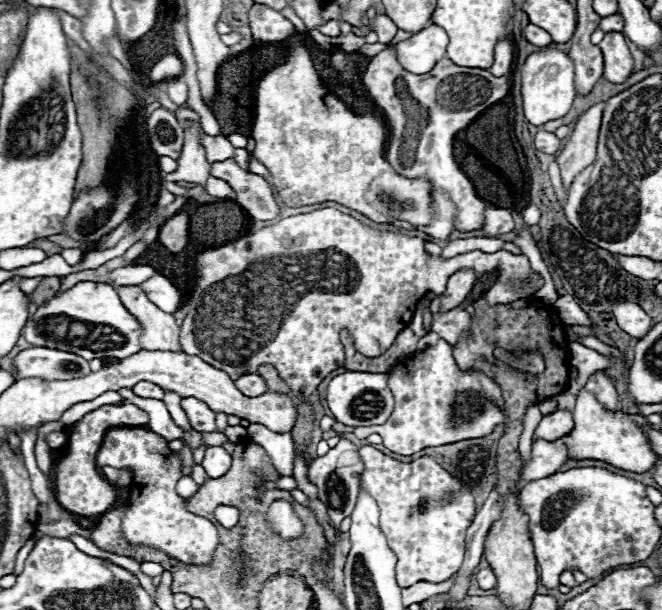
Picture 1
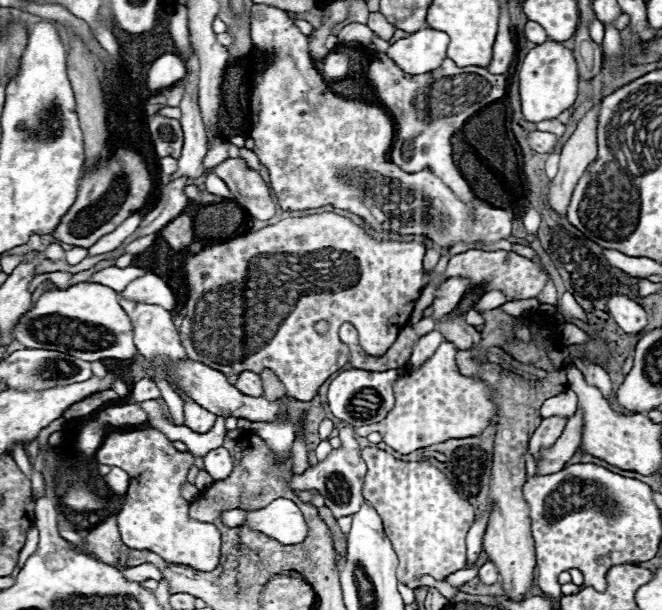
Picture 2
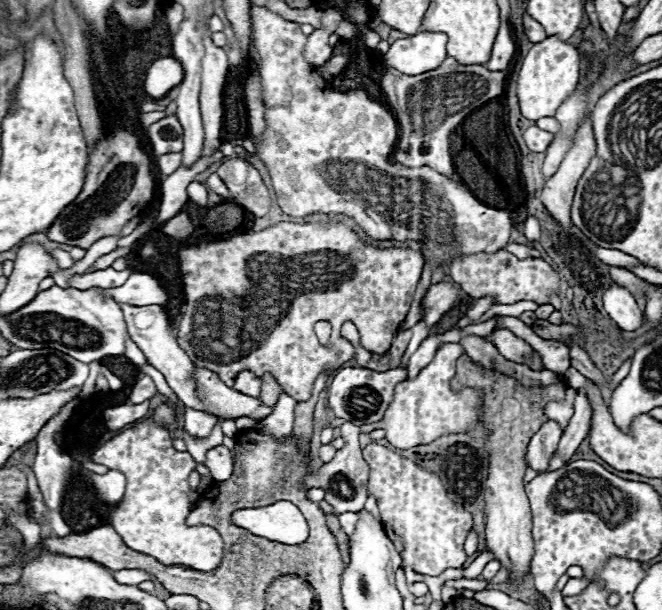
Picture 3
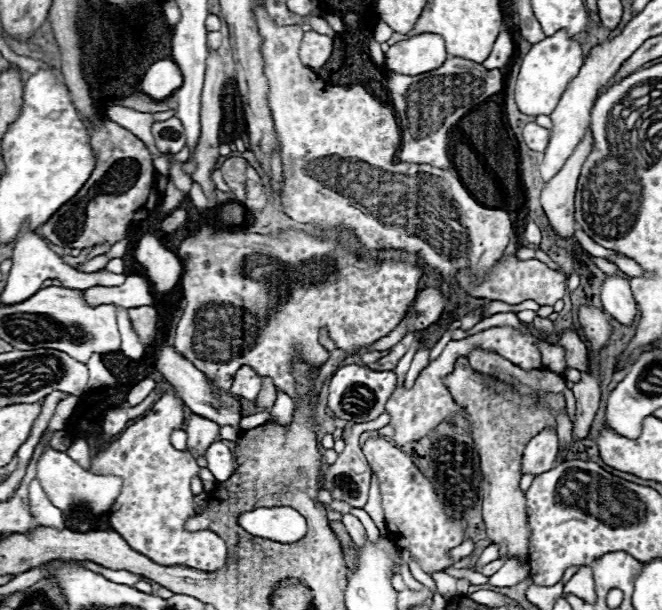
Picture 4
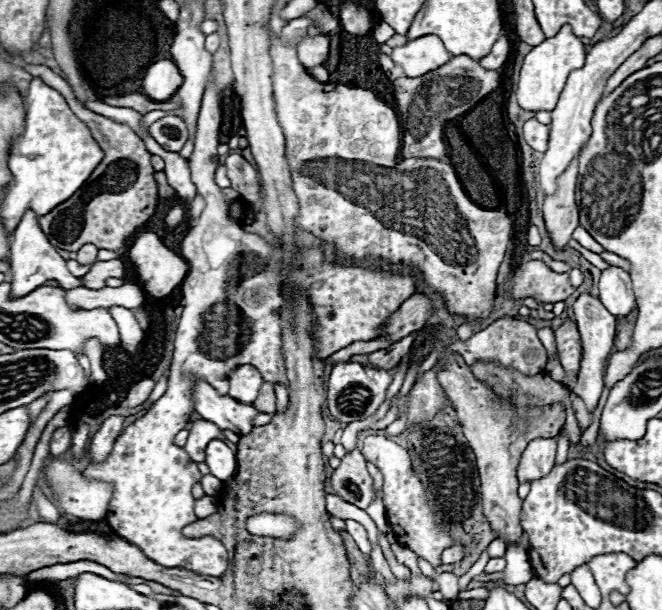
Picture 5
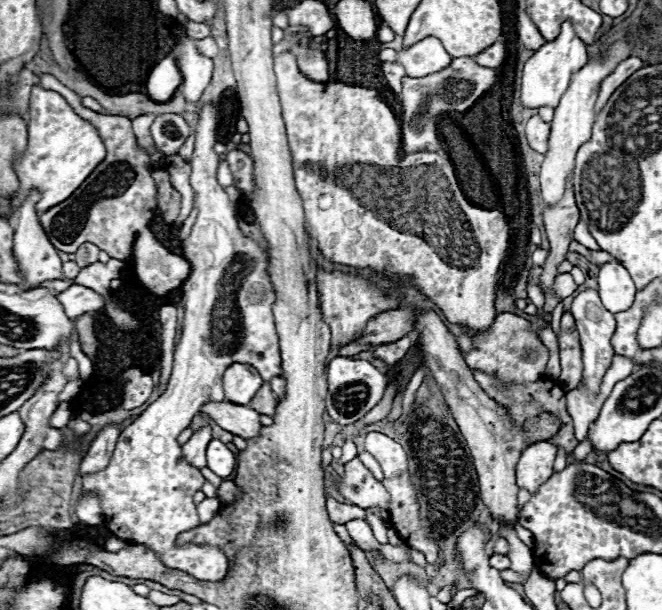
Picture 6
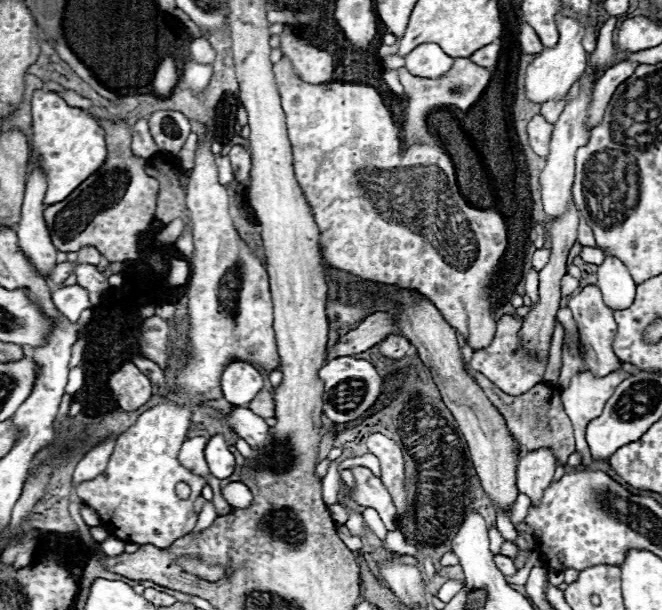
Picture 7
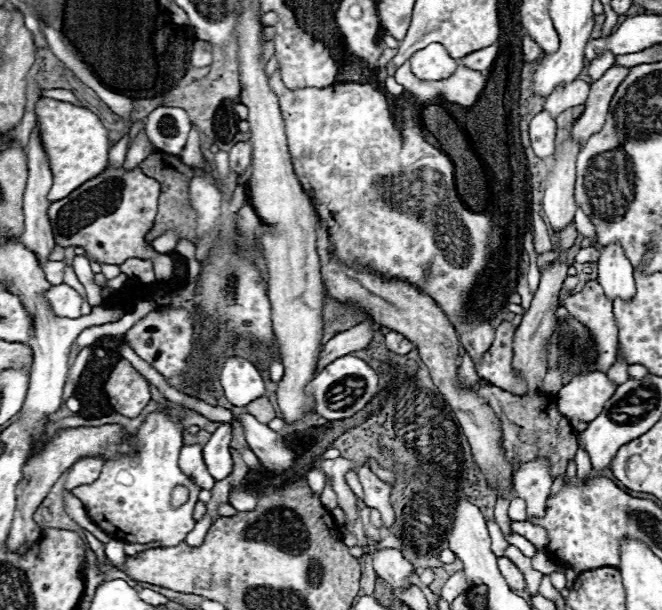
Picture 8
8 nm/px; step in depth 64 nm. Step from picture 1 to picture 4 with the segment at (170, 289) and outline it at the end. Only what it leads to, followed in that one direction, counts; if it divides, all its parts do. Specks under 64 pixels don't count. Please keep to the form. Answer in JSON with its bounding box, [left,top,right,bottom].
[82,276,156,308]

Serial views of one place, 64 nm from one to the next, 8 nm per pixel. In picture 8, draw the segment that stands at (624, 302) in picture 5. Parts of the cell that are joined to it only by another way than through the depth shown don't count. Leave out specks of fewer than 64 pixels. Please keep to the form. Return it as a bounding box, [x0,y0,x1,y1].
[598,242,636,298]

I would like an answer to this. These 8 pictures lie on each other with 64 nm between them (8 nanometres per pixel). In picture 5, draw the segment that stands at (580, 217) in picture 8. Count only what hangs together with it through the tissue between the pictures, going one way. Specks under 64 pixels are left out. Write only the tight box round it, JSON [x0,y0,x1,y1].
[572,226,604,254]

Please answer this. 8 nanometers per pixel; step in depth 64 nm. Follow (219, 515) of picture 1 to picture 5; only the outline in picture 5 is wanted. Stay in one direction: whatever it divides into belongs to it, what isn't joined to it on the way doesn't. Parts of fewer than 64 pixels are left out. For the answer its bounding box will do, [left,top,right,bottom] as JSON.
[246,514,296,538]

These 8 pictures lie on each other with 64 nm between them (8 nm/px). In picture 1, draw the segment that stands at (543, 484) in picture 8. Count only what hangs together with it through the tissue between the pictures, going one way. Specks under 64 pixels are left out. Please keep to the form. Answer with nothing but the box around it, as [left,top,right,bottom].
[532,410,574,442]

